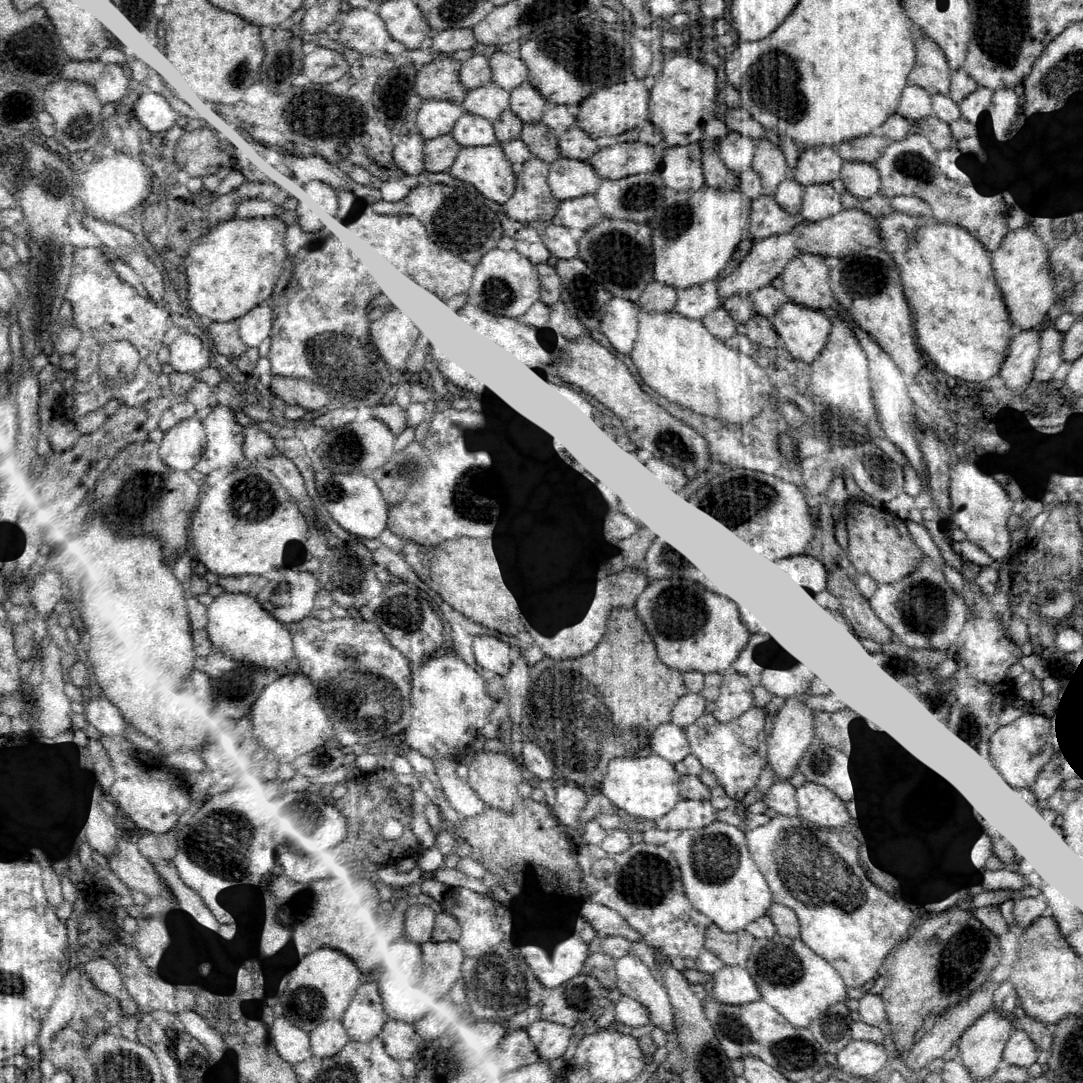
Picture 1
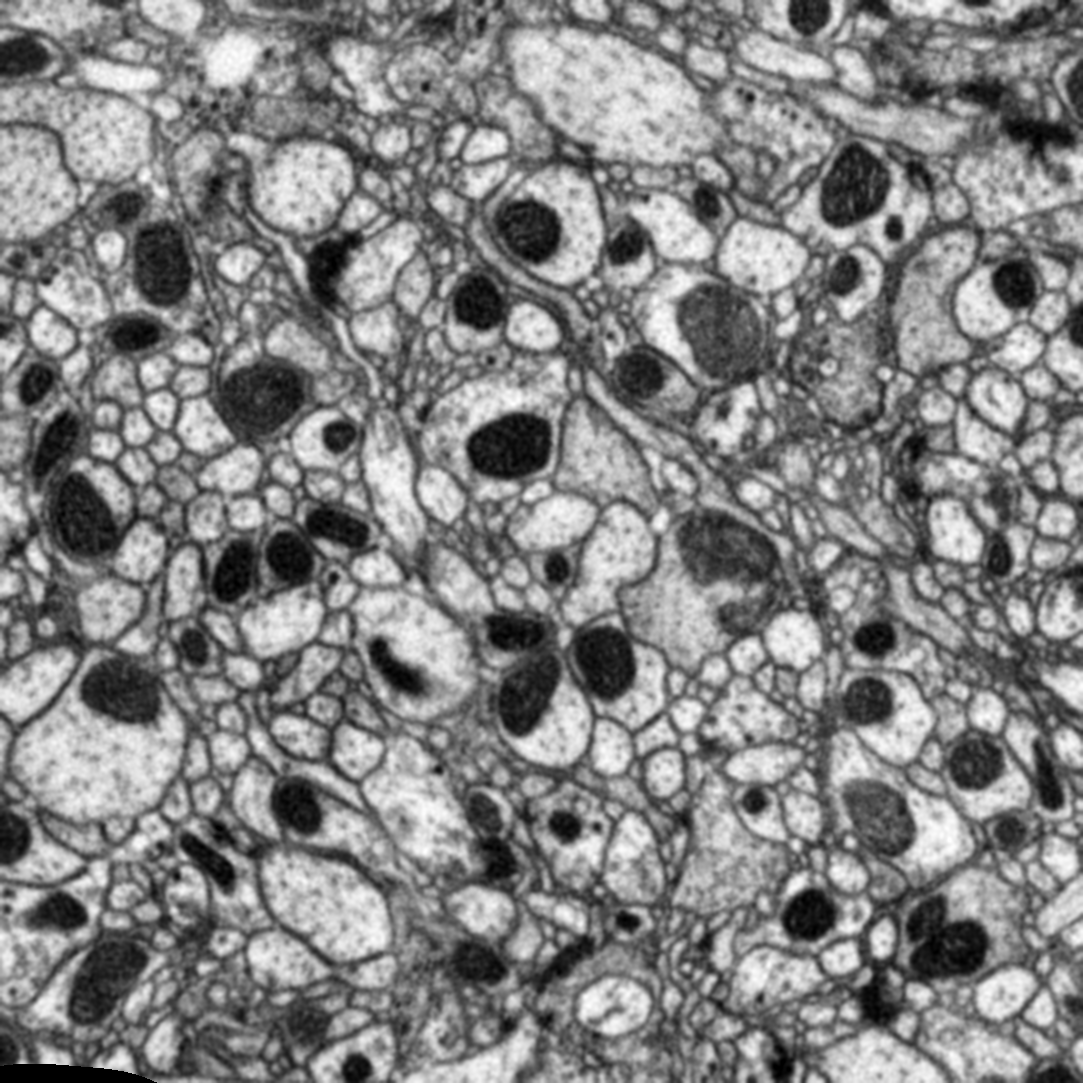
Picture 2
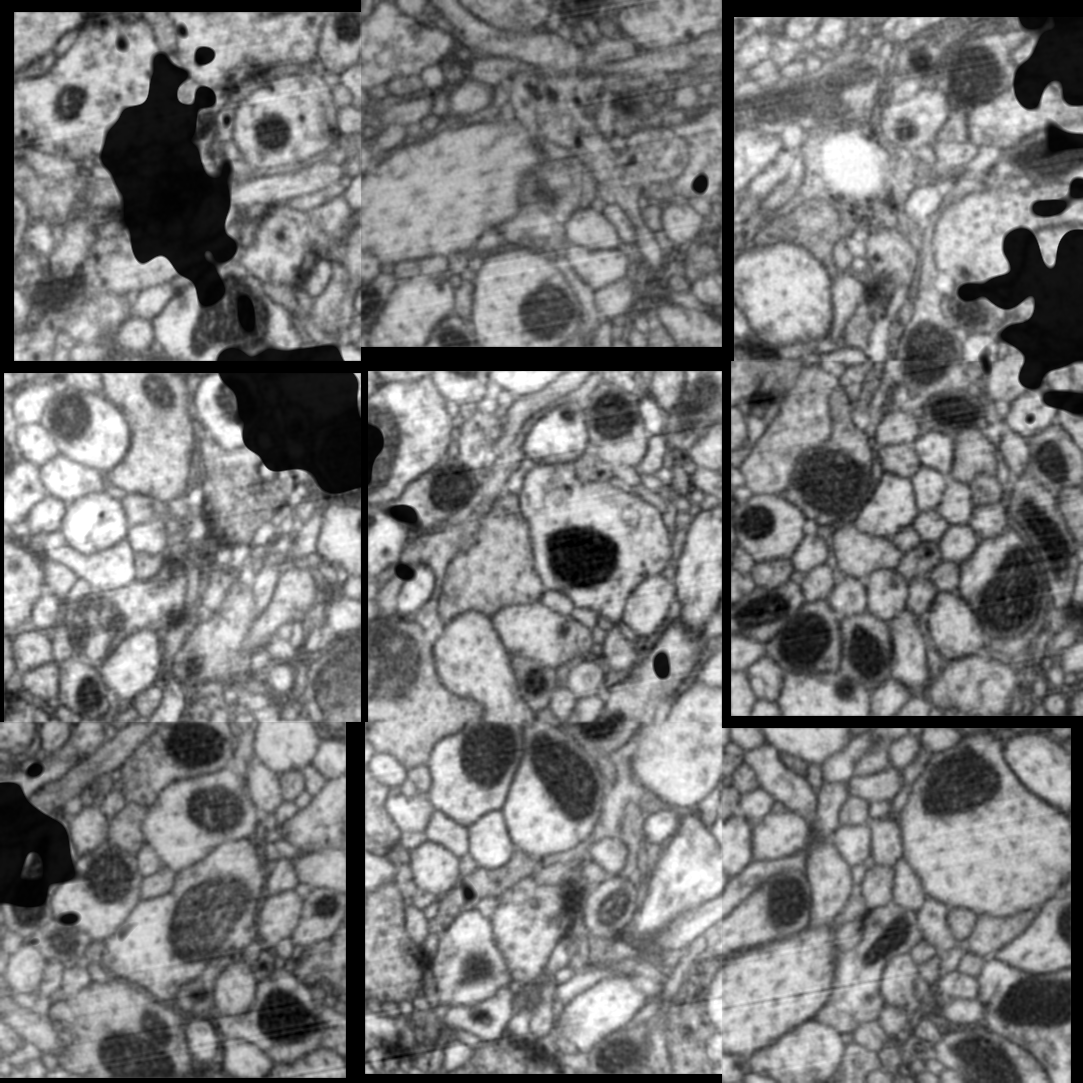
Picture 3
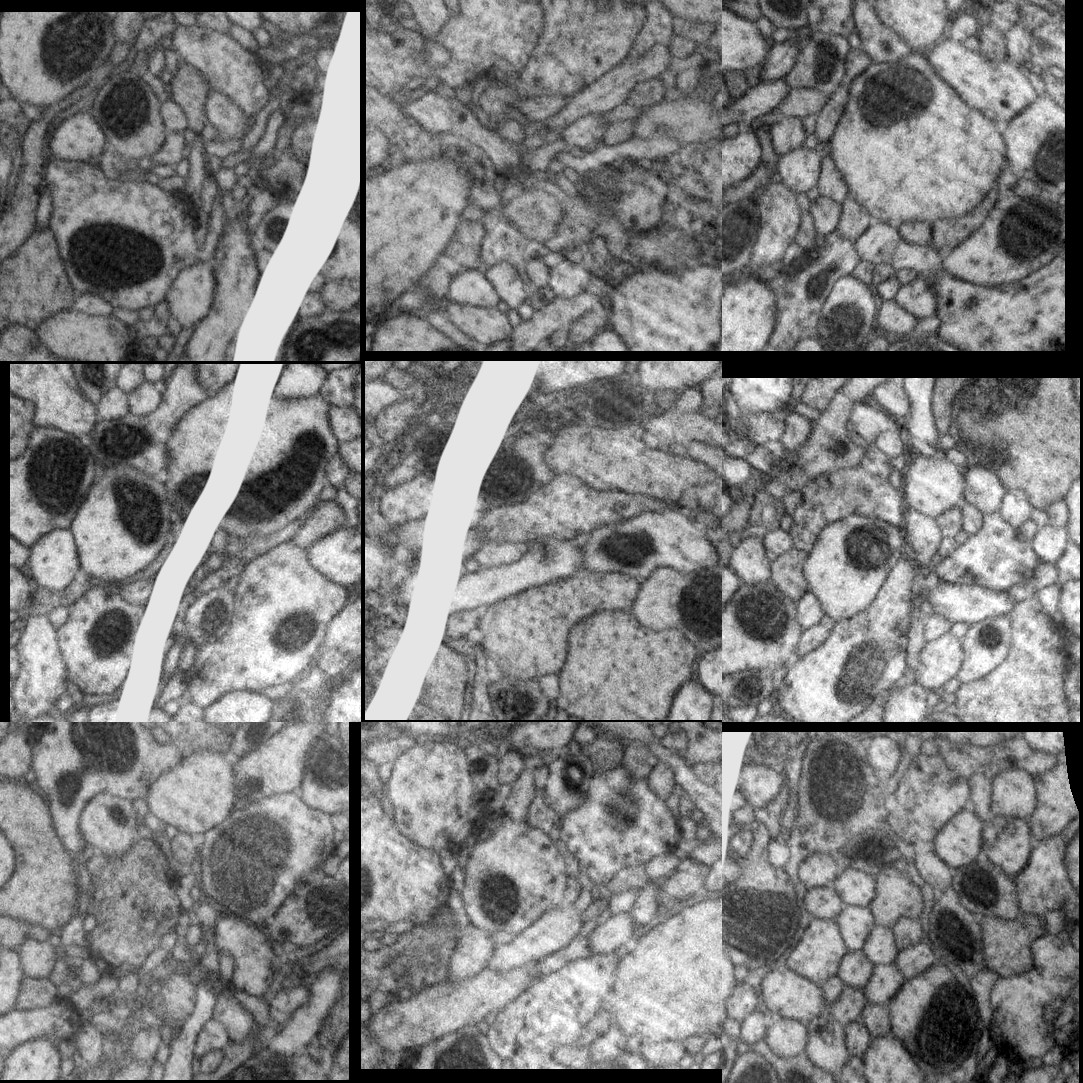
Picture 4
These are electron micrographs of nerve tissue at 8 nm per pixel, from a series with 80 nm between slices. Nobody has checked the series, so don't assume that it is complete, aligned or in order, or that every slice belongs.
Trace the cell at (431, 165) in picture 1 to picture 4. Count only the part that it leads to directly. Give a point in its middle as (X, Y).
(820, 902)

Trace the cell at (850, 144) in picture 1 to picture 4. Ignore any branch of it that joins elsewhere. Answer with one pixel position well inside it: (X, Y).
(853, 220)

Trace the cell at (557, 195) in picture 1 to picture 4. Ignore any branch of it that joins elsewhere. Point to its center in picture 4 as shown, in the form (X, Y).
(826, 1039)

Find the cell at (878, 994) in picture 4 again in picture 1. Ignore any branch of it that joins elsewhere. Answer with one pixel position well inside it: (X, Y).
(526, 101)

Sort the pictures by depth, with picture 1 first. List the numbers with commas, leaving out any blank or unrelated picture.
1, 3, 2, 4

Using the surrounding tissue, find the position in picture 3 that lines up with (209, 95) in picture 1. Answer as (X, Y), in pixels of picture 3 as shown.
(941, 244)

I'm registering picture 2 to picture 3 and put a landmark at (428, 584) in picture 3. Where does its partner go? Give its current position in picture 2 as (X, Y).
(664, 470)

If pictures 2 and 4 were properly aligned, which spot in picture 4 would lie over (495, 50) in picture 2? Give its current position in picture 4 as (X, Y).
(457, 198)

